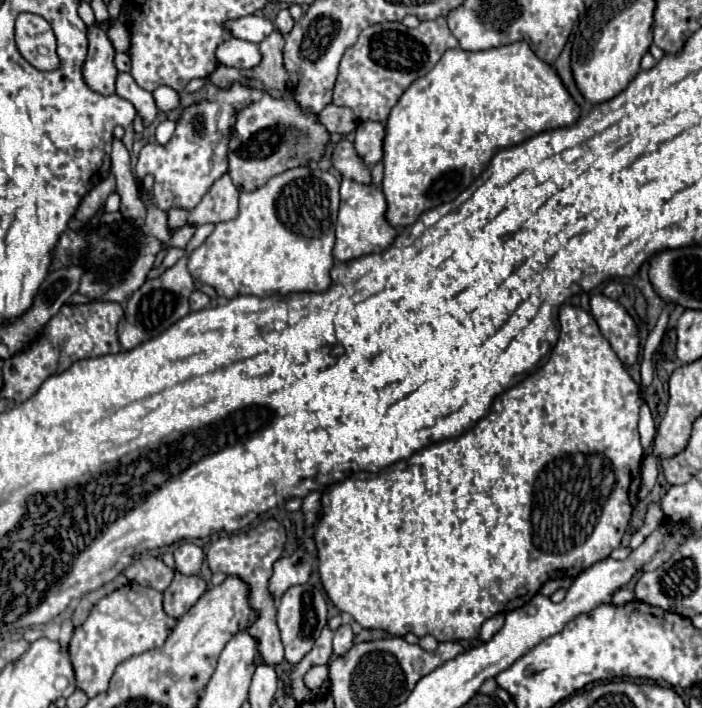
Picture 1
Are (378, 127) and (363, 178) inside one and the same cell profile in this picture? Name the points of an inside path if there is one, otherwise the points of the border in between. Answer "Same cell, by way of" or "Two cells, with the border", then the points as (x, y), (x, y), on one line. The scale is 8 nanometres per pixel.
Two cells, with the border (351, 139), (354, 143), (354, 148), (356, 149), (356, 152), (364, 159), (364, 162), (371, 168)

